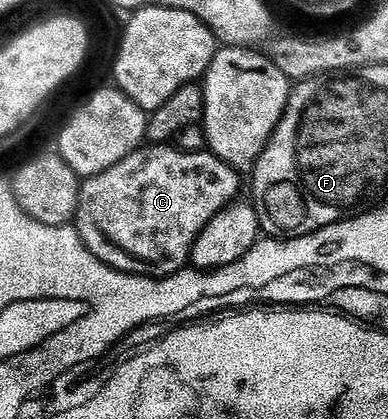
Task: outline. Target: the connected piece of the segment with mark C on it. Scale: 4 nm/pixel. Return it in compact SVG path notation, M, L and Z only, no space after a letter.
M153 144L119 160L107 172L84 179L79 192L77 235L105 266L138 278L170 278L186 269L197 237L220 213L238 201L242 175L208 152L182 153L169 144Z

